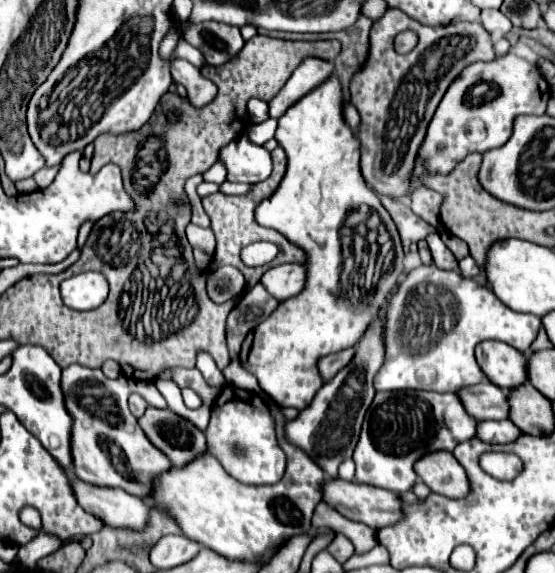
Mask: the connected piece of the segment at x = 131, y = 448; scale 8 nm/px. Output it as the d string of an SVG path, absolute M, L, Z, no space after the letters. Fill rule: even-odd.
M68 365L62 369L62 393L66 411L72 417L70 431L70 451L74 475L86 483L100 487L120 487L136 497L148 497L152 491L154 477L162 471L168 471L172 463L160 449L156 449L130 415L128 395L132 393L132 381L128 377L108 379L100 369L90 369L84 365ZM112 447L118 447L122 453L122 467L116 467L112 461Z

